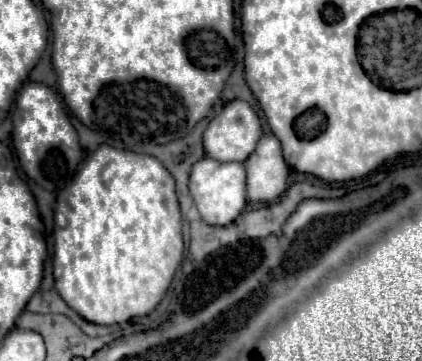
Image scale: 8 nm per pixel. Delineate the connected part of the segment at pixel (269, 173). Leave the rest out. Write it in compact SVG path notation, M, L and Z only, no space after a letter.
M273 134L261 136L255 152L245 160L249 202L271 202L287 190L289 166L281 154L281 142Z

